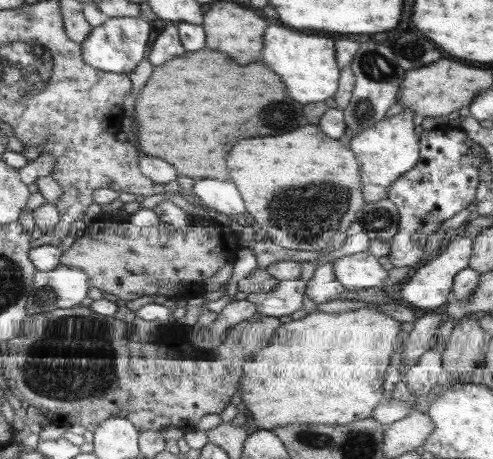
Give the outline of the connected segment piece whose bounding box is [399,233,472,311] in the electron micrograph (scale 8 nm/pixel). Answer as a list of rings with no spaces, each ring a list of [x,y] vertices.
[[[461,233],[451,241],[446,241],[442,253],[425,263],[415,271],[411,271],[406,278],[407,284],[401,284],[399,292],[401,301],[411,304],[420,310],[433,310],[445,303],[449,291],[452,290],[453,278],[461,269],[468,268],[468,262],[472,256],[472,240]]]

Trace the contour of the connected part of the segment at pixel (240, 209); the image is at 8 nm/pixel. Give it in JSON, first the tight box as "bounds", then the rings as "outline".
{"bounds":[193,180,246,216],"outline":[[[195,180],[193,184],[193,195],[199,198],[201,206],[206,207],[214,213],[221,213],[227,216],[246,215],[246,211],[235,190],[235,185],[230,181],[221,180]]]}

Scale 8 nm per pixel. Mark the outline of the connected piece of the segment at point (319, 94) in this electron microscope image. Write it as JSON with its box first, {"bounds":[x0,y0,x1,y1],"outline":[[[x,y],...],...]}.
{"bounds":[261,23,341,106],"outline":[[[281,23],[270,24],[264,32],[265,54],[261,54],[261,62],[265,62],[265,66],[273,66],[273,70],[277,70],[281,78],[285,78],[285,86],[289,86],[289,98],[303,106],[323,102],[336,94],[341,68],[337,63],[333,36],[303,34]]]}

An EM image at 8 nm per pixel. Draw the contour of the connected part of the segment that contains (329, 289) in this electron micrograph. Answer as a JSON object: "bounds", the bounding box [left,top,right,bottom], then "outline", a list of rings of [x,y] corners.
{"bounds":[305,263,345,304],"outline":[[[323,263],[315,268],[313,276],[305,283],[305,295],[309,300],[319,304],[337,300],[343,294],[345,287],[333,276],[333,263]]]}

